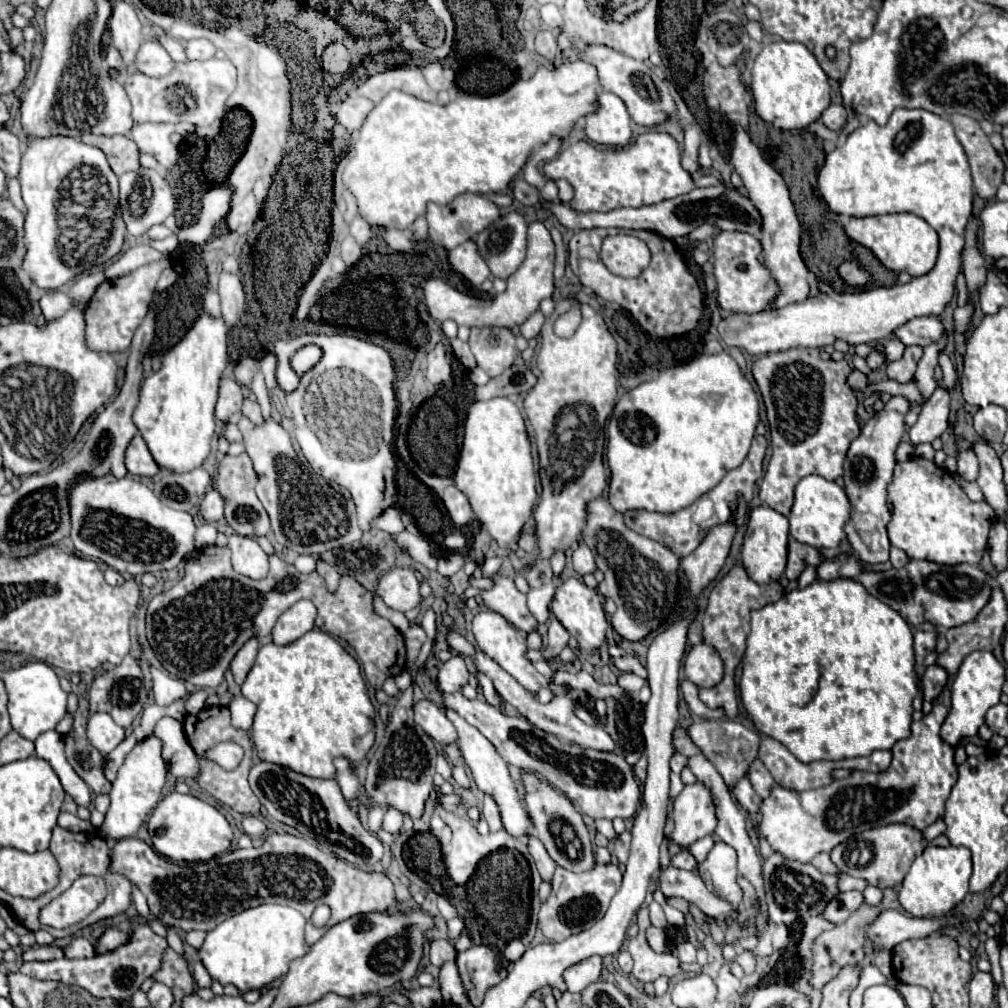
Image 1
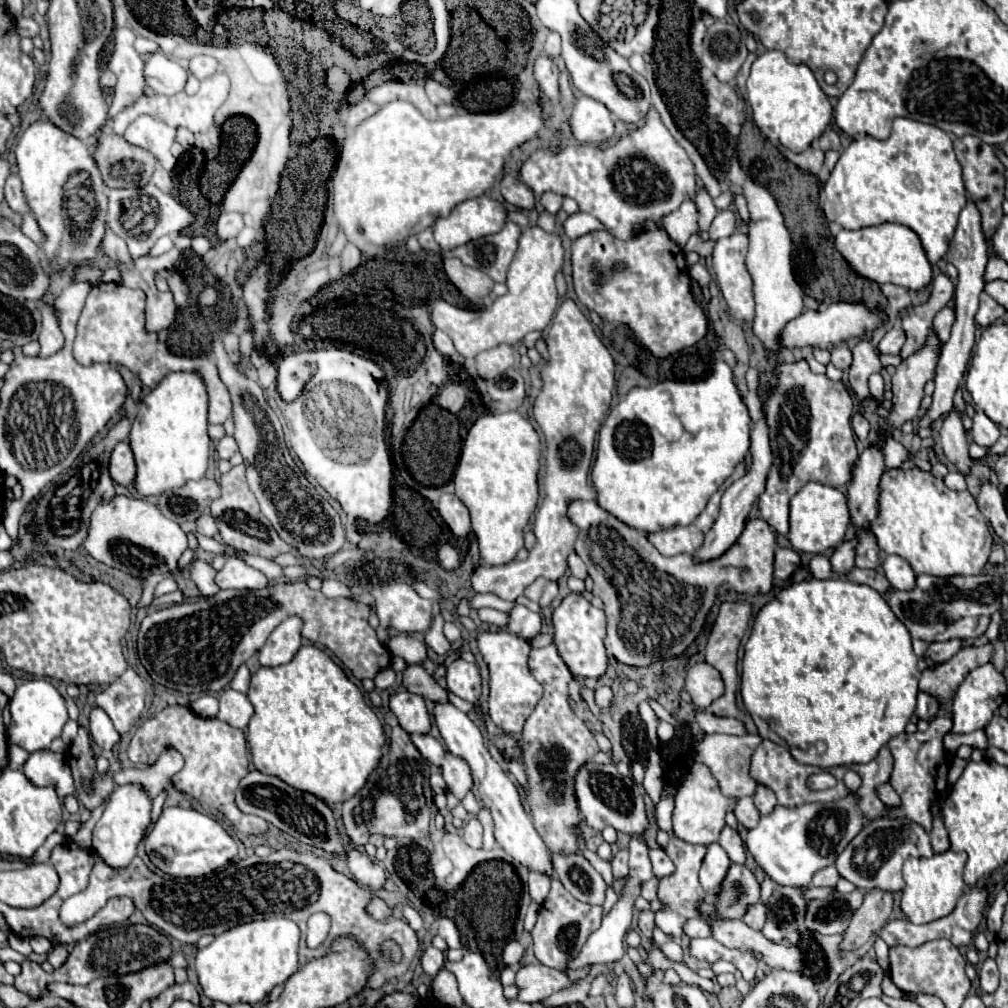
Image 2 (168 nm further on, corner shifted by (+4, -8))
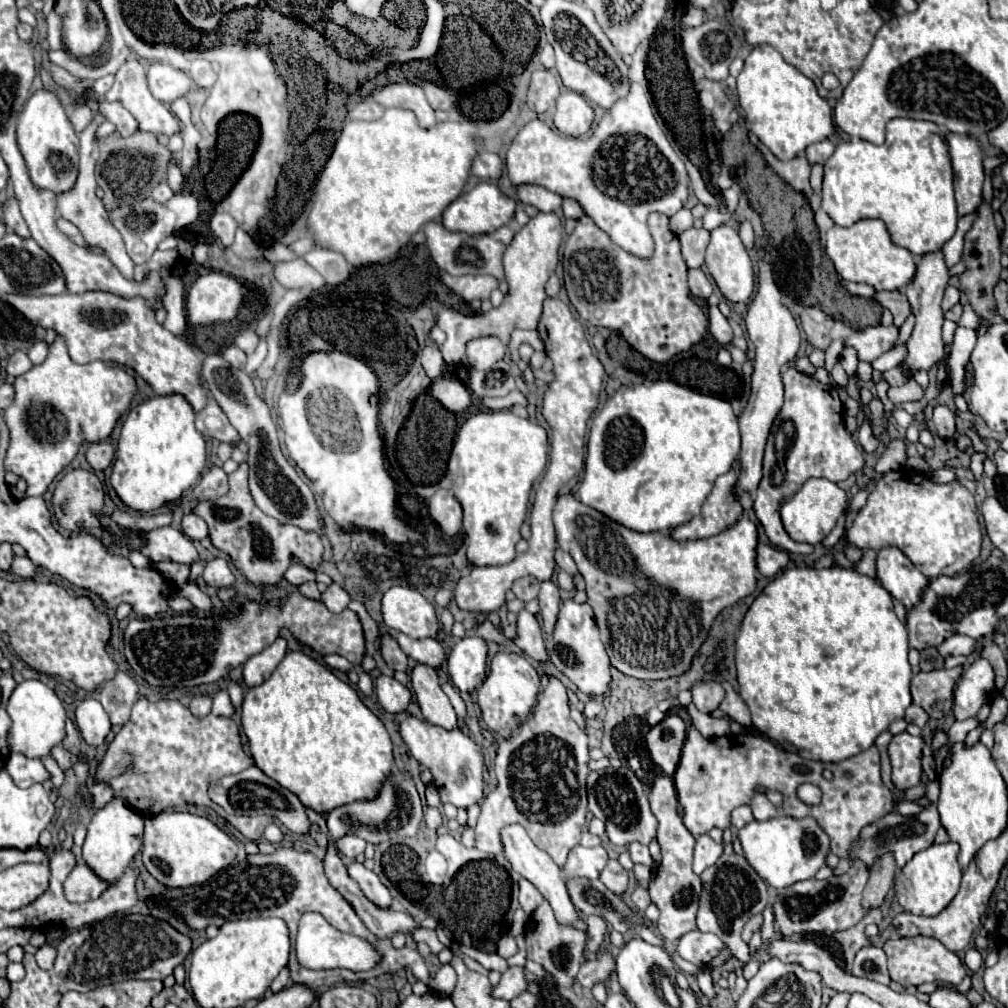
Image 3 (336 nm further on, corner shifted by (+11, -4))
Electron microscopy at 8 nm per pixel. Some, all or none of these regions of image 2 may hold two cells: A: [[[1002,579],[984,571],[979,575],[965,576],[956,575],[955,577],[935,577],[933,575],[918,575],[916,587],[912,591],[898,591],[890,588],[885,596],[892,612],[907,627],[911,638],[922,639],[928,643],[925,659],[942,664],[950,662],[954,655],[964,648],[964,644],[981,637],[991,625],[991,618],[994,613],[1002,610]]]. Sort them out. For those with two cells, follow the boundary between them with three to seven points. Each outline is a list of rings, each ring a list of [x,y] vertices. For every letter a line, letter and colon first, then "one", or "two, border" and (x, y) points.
A: two, border (966, 642), (954, 637), (945, 641), (935, 641), (928, 644)

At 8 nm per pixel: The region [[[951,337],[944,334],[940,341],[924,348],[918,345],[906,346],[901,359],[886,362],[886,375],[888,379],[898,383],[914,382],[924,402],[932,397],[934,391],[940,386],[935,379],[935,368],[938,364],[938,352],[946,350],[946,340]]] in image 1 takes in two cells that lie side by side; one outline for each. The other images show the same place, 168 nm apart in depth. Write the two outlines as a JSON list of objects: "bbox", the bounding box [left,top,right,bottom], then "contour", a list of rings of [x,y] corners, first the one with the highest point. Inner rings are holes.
[{"bbox":[913,334,951,402],"contour":[[[944,334],[940,341],[923,348],[923,354],[918,362],[913,382],[918,388],[918,391],[920,391],[924,402],[928,401],[934,391],[940,386],[935,379],[935,368],[939,366],[938,352],[947,349],[947,346],[944,346],[947,339],[949,342],[951,339],[950,335]]]},{"bbox":[886,345,923,383],"contour":[[[918,345],[906,346],[901,359],[898,361],[886,362],[886,375],[888,379],[898,383],[910,383],[914,380],[914,374],[920,361],[923,348]]]}]

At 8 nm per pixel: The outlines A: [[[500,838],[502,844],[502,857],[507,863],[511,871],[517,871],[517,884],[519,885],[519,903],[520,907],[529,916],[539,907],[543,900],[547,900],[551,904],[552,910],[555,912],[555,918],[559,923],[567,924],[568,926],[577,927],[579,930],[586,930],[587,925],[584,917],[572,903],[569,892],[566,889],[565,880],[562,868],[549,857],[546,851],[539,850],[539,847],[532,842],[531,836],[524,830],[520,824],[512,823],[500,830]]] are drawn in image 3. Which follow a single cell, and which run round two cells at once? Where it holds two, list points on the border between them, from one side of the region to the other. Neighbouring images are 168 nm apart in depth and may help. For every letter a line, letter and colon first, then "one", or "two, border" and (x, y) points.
A: two, border (517, 877), (526, 878), (544, 899)

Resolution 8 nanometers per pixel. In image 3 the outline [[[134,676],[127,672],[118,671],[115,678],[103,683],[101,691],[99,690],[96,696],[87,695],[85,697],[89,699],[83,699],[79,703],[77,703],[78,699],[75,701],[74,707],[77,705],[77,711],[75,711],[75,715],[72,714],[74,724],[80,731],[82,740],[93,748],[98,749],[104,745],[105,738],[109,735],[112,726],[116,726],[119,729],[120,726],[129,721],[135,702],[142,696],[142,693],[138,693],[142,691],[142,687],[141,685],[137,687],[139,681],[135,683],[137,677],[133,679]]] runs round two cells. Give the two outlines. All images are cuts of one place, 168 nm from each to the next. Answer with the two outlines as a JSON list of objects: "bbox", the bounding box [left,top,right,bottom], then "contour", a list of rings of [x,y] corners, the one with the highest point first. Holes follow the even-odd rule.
[{"bbox":[96,671,142,729],"contour":[[[118,671],[115,678],[103,683],[101,691],[96,693],[112,726],[116,726],[118,729],[129,721],[135,702],[142,696],[142,693],[138,693],[142,691],[142,687],[141,685],[137,687],[139,681],[135,683],[137,677],[133,679],[134,676]]]},{"bbox":[72,695,112,749],"contour":[[[87,695],[85,697],[89,699],[83,699],[79,703],[77,703],[78,699],[75,701],[74,707],[77,705],[77,711],[75,715],[72,714],[72,717],[76,728],[82,735],[82,740],[98,749],[104,745],[112,723],[97,696]]]}]

